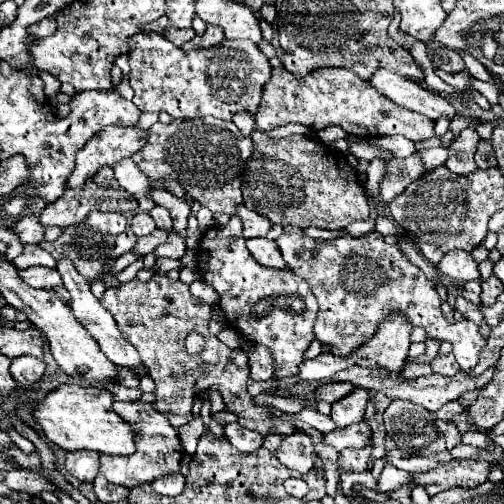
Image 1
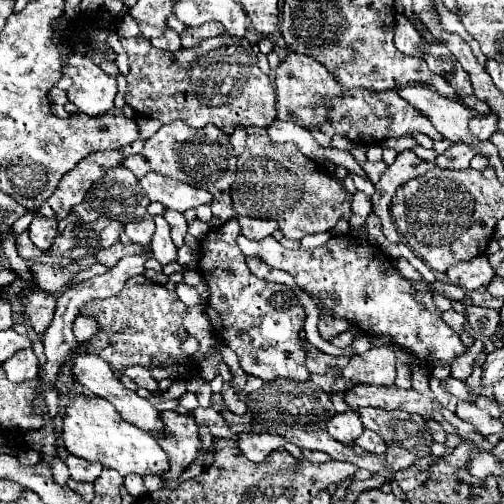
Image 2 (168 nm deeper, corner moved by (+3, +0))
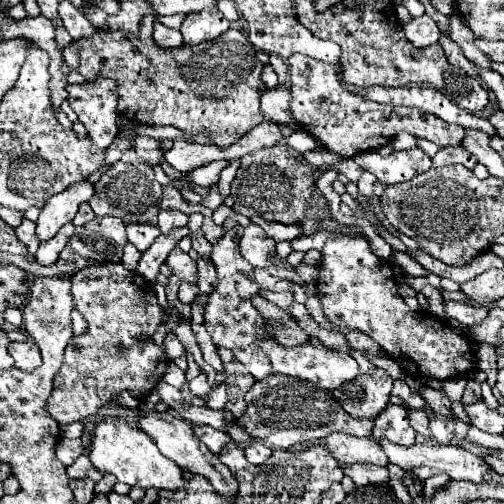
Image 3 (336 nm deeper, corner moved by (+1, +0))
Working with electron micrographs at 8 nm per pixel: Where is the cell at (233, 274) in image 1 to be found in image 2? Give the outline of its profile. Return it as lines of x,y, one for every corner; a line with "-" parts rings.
231,218
223,226
213,228
201,240
199,268
211,292
205,314
209,316
209,322
219,340
239,356
241,368
247,374
267,382
273,382
277,378
305,382
309,380
309,372
303,366
305,350
299,340
305,310
295,298
293,290
251,274
245,264
245,256
235,242
237,236
239,224
237,218

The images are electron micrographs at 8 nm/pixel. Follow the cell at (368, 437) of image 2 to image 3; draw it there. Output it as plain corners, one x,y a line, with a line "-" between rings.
389,404
375,420
375,428
371,438
379,444
381,440
389,440
401,446
413,446
415,444
415,430
409,424
407,408
405,406
393,406

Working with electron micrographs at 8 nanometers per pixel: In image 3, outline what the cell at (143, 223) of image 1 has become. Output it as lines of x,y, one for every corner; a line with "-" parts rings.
129,224
127,226
127,238
139,252
147,250
151,242
159,236
159,226
155,224

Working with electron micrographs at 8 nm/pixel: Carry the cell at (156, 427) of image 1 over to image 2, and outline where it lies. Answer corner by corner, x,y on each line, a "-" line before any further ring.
163,412
165,432
171,436
159,436
159,446
167,452
171,468
163,476
163,480
175,480
195,458
197,452
203,448
199,438
199,428
193,416
179,414
179,412

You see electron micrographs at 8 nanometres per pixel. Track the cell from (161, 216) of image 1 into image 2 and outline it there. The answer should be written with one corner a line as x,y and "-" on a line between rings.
155,216
155,224
157,224
157,230
155,230
155,236
151,242
151,250
153,250
155,260
161,266
167,266
167,264
177,260
177,248
169,236
169,224
165,222
165,218

